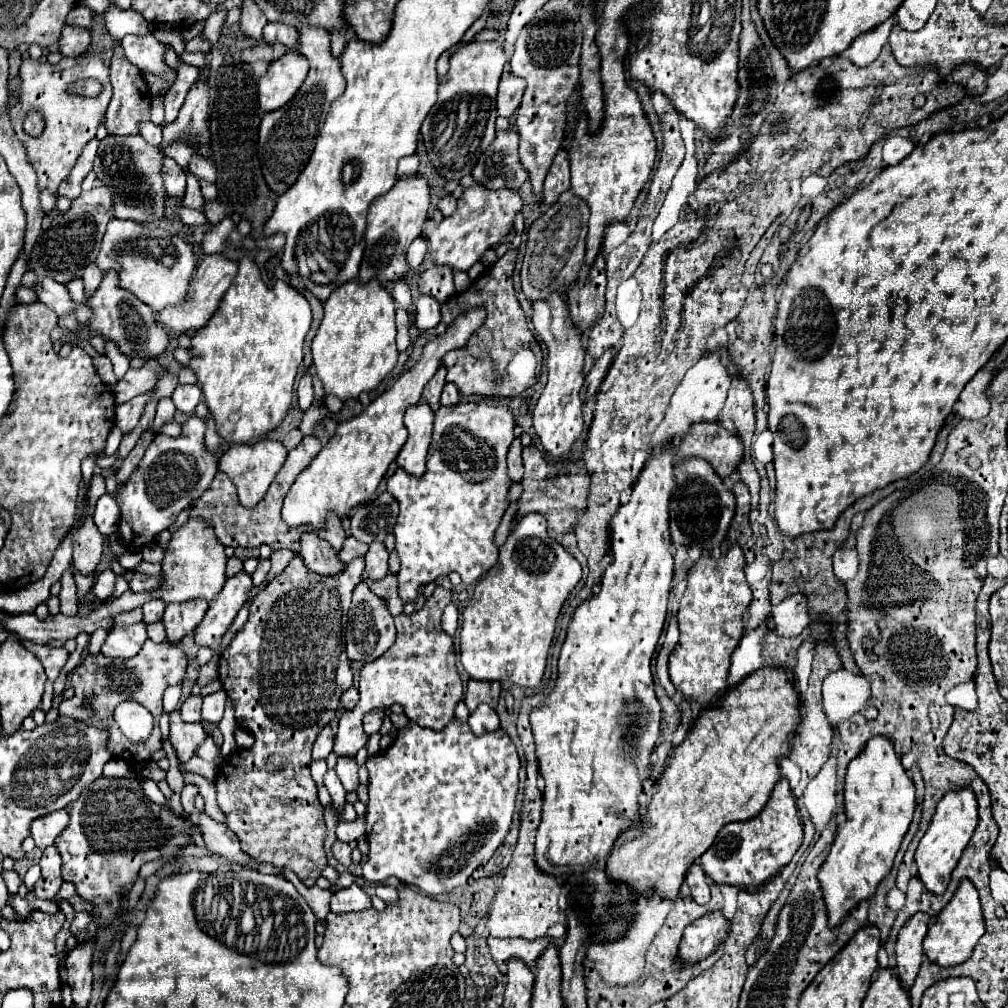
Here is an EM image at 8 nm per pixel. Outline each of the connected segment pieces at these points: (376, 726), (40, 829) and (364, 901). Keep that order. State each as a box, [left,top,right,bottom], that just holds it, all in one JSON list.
[[364,710,384,736],[30,810,70,850],[330,884,372,912]]

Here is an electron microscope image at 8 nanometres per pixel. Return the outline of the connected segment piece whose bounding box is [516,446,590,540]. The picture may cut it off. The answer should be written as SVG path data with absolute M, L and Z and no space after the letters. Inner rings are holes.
M524 448L522 450L522 460L524 460L524 478L522 478L522 496L518 500L518 514L516 514L516 522L520 522L520 518L524 518L526 514L538 512L548 520L548 534L554 540L560 540L560 534L566 534L572 530L572 526L576 524L576 514L578 510L584 508L586 496L588 496L588 486L590 486L590 478L586 474L586 466L578 466L578 474L562 474L558 472L558 468L546 464L544 456L534 448ZM548 480L548 484L546 484Z

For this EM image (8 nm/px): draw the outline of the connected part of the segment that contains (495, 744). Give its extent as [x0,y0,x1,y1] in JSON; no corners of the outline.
[362,722,520,894]

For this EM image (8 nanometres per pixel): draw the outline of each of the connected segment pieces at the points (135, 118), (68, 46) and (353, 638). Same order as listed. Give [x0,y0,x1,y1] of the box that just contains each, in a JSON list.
[[106,46,150,136],[60,26,92,56],[346,580,396,662]]

